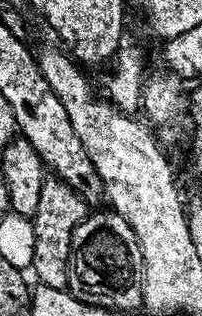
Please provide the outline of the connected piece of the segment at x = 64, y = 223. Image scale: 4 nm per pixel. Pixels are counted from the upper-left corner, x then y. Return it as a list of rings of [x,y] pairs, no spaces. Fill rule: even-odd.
[[[50,175],[43,180],[38,192],[38,202],[33,215],[34,234],[36,235],[36,247],[34,248],[34,263],[32,273],[38,276],[41,284],[53,289],[66,289],[70,283],[70,259],[74,244],[72,235],[76,227],[88,216],[86,200],[68,183],[64,183],[59,177]]]

